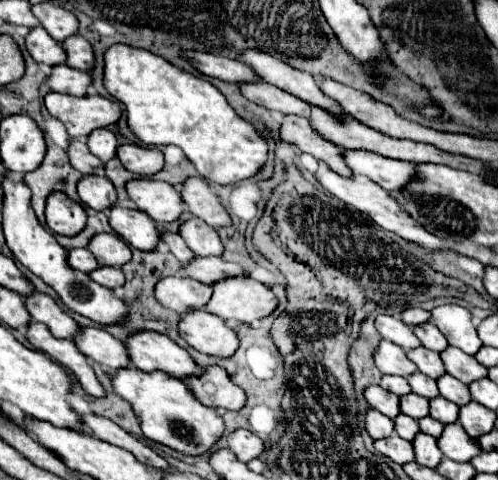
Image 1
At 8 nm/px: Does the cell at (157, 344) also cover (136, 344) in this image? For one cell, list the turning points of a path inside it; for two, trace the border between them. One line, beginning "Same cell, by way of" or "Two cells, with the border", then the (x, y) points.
Same cell, by way of (155, 346)

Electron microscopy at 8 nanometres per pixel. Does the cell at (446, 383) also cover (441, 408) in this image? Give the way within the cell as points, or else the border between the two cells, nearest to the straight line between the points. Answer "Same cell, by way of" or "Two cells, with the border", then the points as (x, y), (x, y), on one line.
Two cells, with the border (440, 396), (445, 397), (445, 399), (448, 399), (453, 403), (456, 403), (457, 405), (459, 405), (460, 408)

